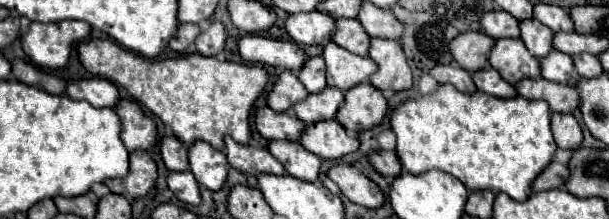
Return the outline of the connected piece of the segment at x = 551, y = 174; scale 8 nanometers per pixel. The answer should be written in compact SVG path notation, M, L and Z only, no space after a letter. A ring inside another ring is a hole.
M553 161L553 163L549 163L549 169L545 169L545 173L541 173L541 177L537 177L537 181L533 181L533 191L559 189L559 187L563 187L567 177L569 177L567 165Z

